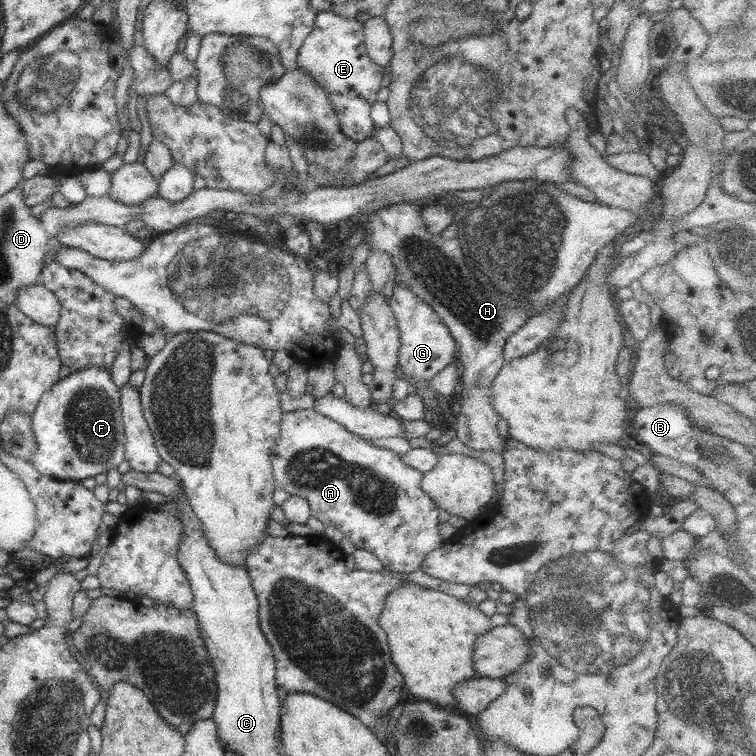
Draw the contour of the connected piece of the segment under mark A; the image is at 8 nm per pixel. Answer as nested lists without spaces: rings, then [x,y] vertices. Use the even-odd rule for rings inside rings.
[[[310,408],[283,412],[280,429],[280,439],[271,453],[276,489],[304,497],[310,505],[311,516],[326,527],[332,525],[342,531],[357,549],[376,555],[383,568],[404,574],[416,572],[426,555],[446,542],[437,530],[439,508],[421,487],[424,473],[407,466],[398,453],[376,447]]]

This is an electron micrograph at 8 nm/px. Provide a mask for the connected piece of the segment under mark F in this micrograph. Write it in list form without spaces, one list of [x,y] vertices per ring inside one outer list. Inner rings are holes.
[[[96,366],[72,371],[60,379],[52,389],[44,392],[36,410],[30,415],[37,444],[29,461],[31,466],[38,473],[60,481],[81,481],[117,469],[125,461],[126,444],[120,398],[120,389],[114,385],[110,372]]]

